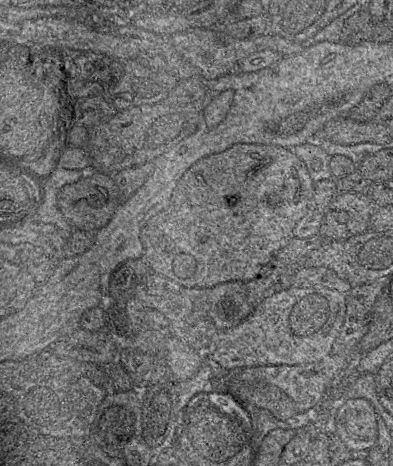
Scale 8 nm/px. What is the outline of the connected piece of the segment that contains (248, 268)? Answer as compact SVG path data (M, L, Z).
M235 144L222 153L212 154L194 163L178 181L168 206L150 218L140 231L140 241L144 249L143 259L151 272L166 277L185 288L211 288L221 283L240 281L248 283L266 270L274 255L294 238L296 224L307 214L314 192L314 182L305 163L291 149L276 145Z

